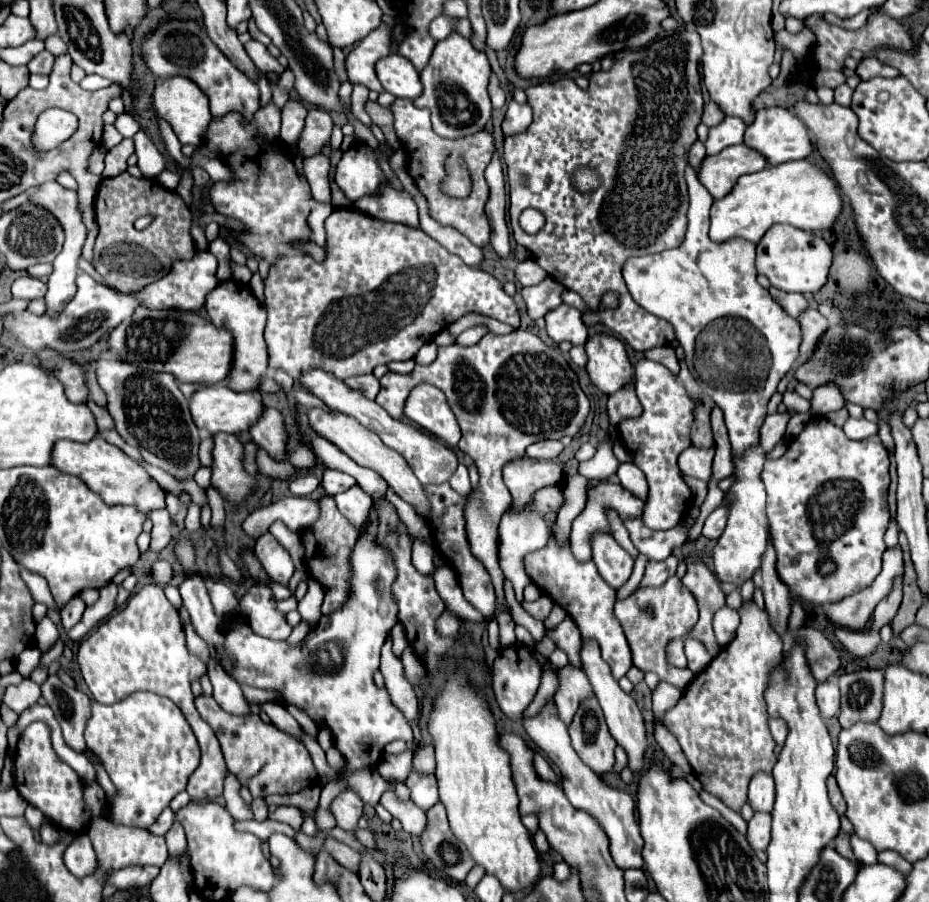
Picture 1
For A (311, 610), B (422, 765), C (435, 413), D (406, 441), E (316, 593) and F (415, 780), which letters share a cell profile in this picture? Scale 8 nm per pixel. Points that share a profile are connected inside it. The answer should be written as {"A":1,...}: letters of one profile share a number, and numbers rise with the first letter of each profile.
{"A":1,"B":2,"C":3,"D":4,"E":1,"F":5}

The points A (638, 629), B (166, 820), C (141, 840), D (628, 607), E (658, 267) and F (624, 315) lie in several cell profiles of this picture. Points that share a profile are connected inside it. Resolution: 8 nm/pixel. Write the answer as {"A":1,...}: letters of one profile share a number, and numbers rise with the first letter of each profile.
{"A":1,"B":2,"C":3,"D":1,"E":4,"F":5}

